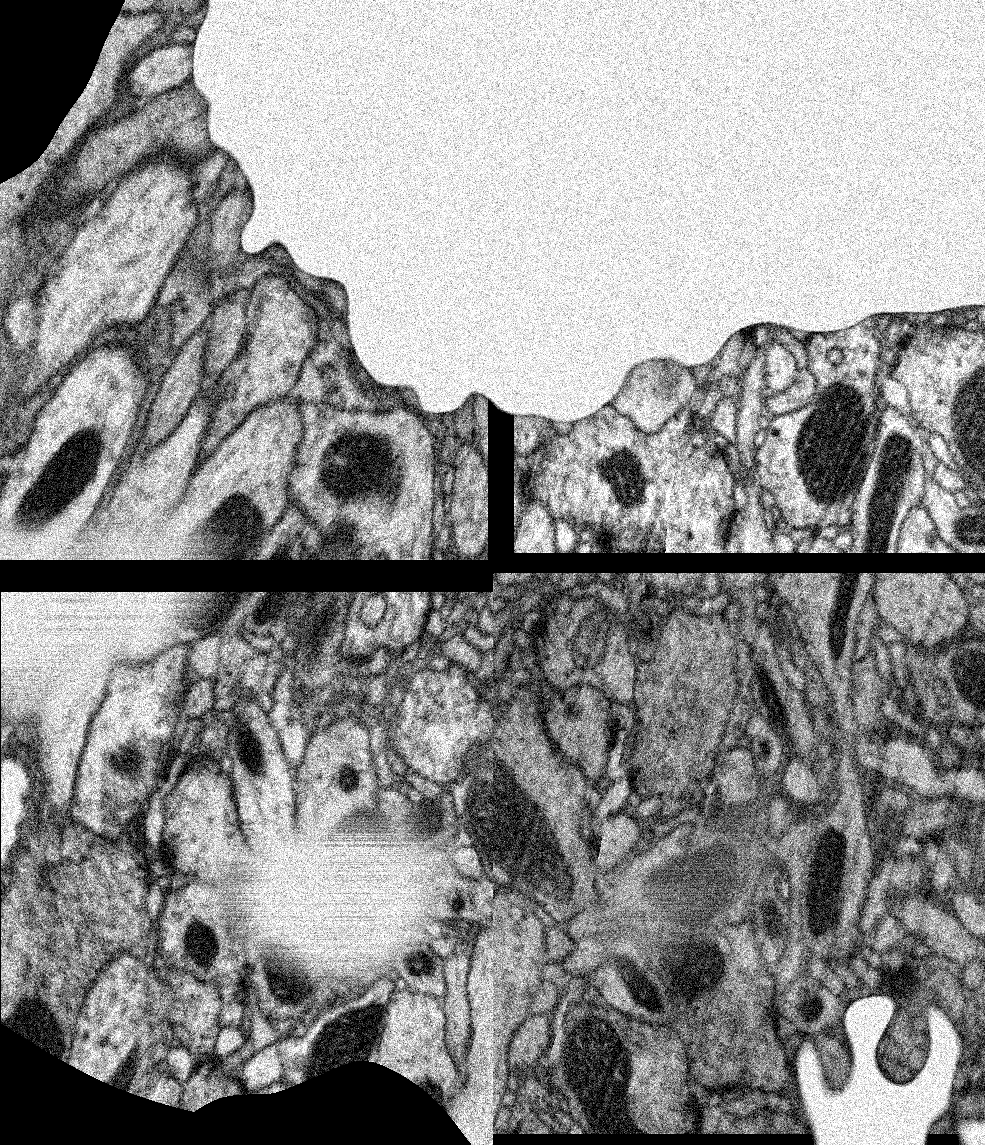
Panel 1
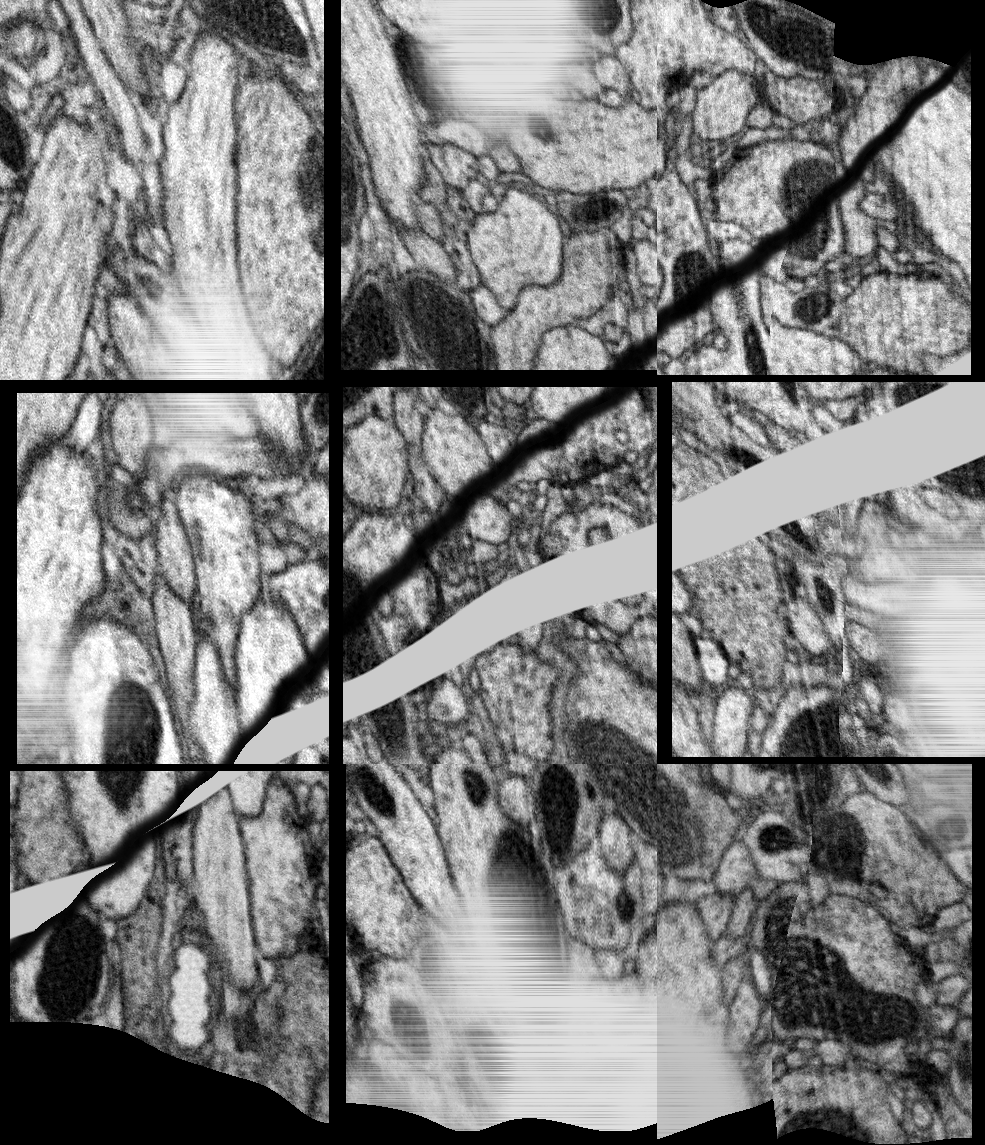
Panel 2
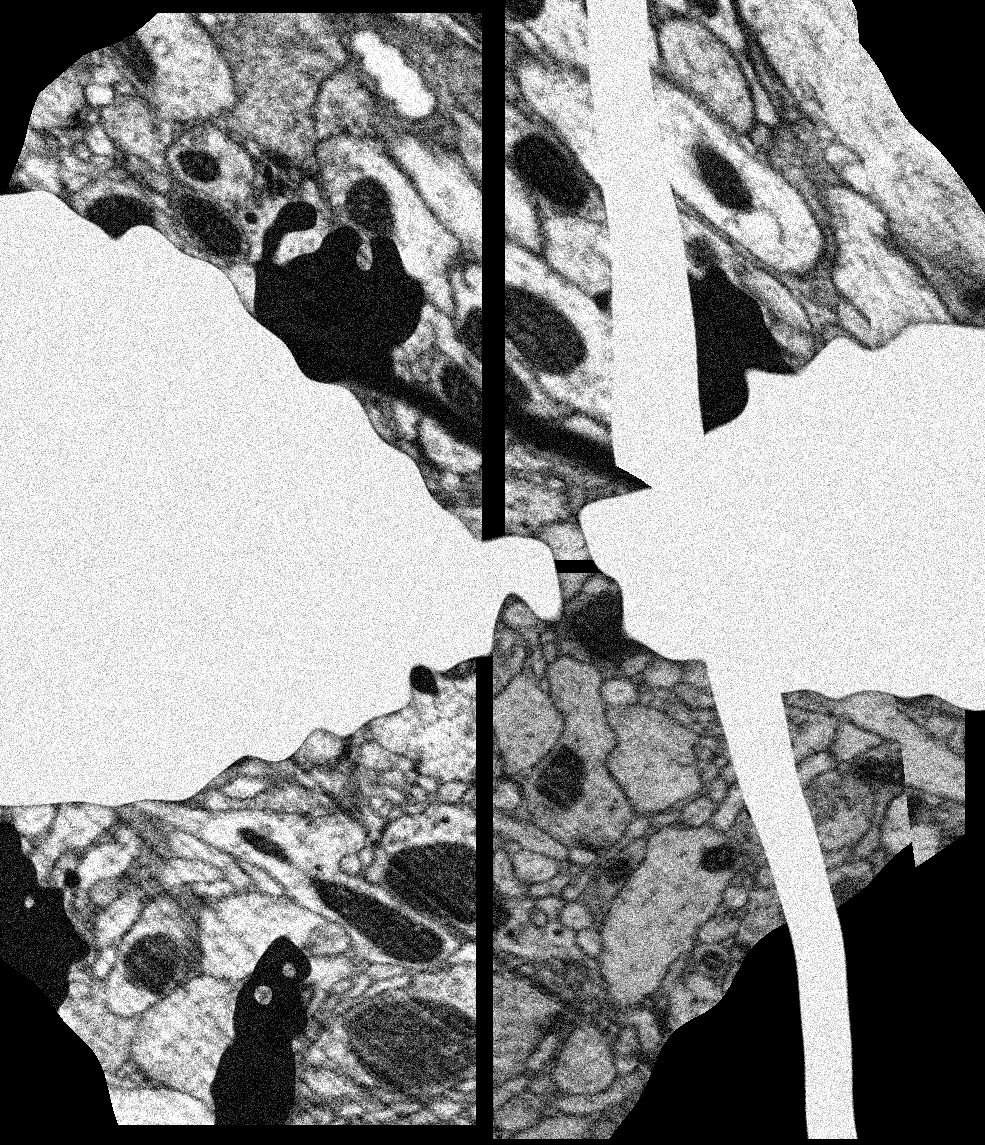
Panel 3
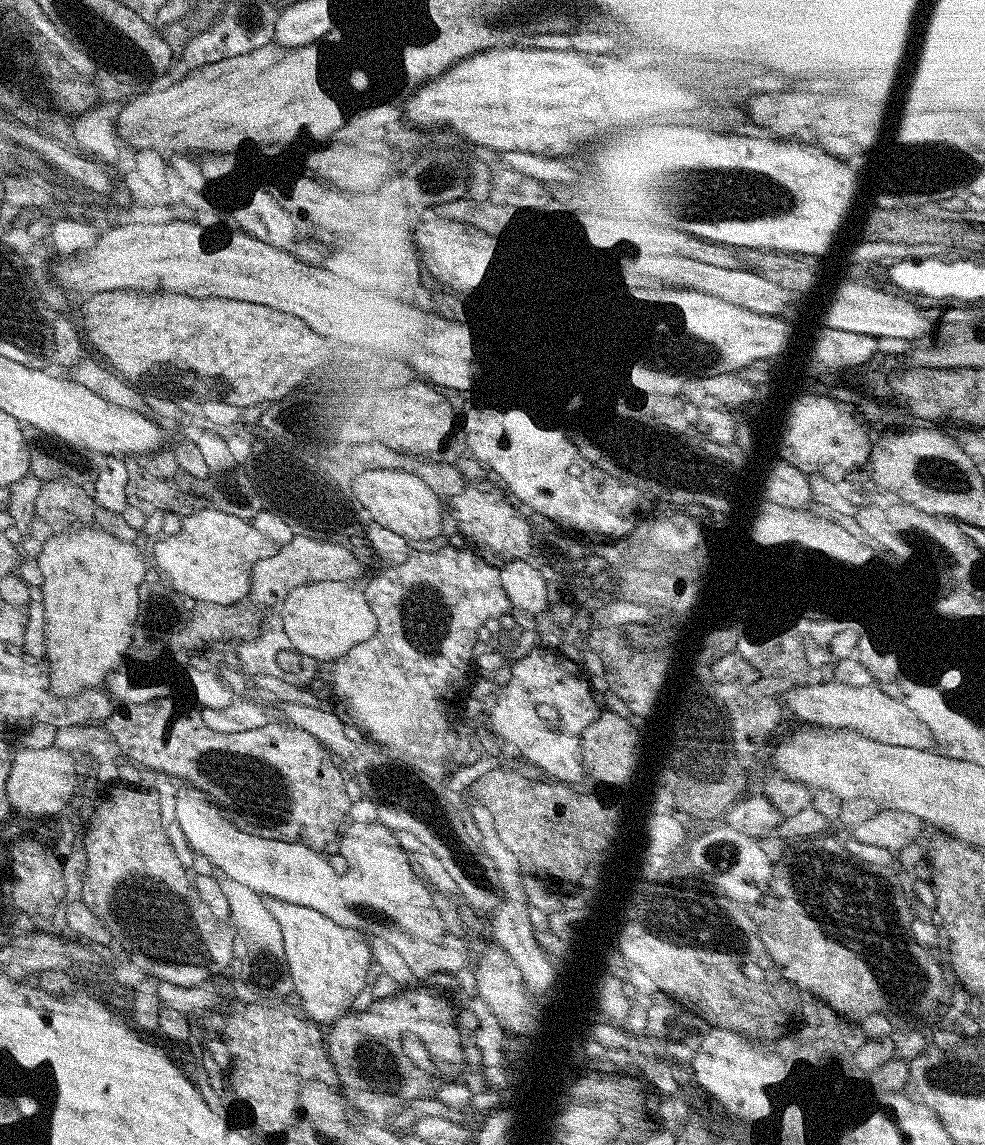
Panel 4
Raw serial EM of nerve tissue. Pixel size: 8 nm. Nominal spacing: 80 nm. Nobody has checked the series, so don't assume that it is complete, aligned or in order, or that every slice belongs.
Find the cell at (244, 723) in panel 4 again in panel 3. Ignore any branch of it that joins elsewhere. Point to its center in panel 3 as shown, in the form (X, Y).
(500, 869)

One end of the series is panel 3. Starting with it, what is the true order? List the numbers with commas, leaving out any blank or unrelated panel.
3, 1, 2, 4

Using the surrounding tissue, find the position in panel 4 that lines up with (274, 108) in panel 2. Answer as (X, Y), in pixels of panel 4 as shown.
(102, 337)

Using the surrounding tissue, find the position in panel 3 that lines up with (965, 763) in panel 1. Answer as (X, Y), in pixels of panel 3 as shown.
(95, 907)

